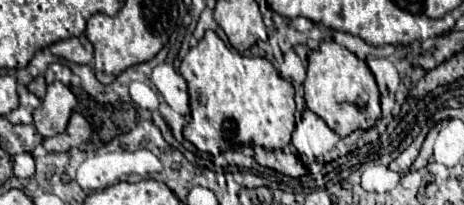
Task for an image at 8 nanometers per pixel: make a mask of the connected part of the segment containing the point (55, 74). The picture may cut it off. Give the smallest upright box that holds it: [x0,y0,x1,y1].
[44,62,72,86]

